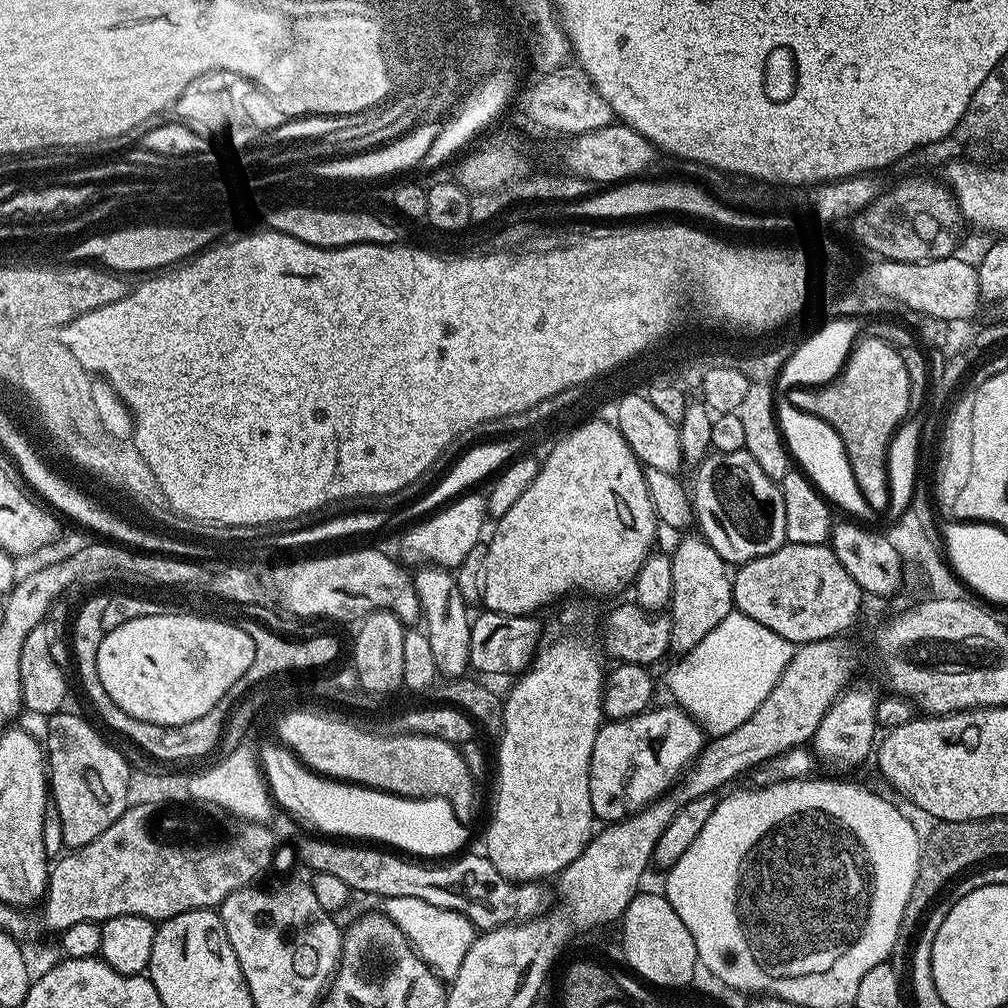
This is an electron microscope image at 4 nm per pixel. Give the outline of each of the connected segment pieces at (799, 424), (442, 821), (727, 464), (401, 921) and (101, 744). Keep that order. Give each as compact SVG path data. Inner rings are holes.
M781 403L778 408L780 431L784 434L784 442L799 471L803 472L816 489L823 494L829 504L849 512L849 517L860 522L868 522L874 516L872 507L862 498L862 490L858 490L858 482L854 482L854 470L850 470L850 462L846 458L846 450L842 446L842 438L826 422L817 416L806 414L792 404Z
M266 741L258 747L258 760L264 773L265 783L273 801L292 815L322 831L326 836L375 842L401 853L428 860L440 860L457 855L470 836L469 825L454 814L453 807L440 796L405 797L368 788L360 784L320 776L305 767L292 751L277 741Z
M712 452L695 472L694 520L700 523L699 535L729 566L762 558L785 544L786 502L782 502L779 483L766 478L762 466L748 452Z
M383 897L383 915L389 916L402 930L402 934L429 968L445 982L451 982L458 974L458 966L462 966L462 958L466 958L466 950L476 941L478 930L465 916L454 910L442 910L442 906L430 906L430 902L422 902L422 898L388 898Z
M61 710L47 717L48 744L46 740L46 771L50 777L50 800L56 804L62 818L64 847L75 850L94 842L106 826L118 822L128 808L127 782L133 769L128 760L112 744L100 737L92 724L80 716L71 716Z

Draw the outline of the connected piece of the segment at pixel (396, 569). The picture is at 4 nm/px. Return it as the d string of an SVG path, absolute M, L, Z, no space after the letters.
M376 548L275 565L270 573L270 586L276 588L286 608L306 614L310 619L326 616L344 622L358 622L372 612L387 610L406 626L412 626L423 615L411 573Z

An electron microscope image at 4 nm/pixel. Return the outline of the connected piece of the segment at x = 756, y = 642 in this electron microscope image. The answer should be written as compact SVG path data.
M733 610L718 622L718 626L714 626L714 630L710 630L710 634L706 634L706 638L702 638L702 642L698 642L698 646L694 646L694 650L677 659L680 661L668 676L668 688L676 699L673 701L694 717L709 737L725 736L730 730L742 726L742 722L746 722L746 718L766 702L766 694L770 694L778 678L782 678L782 670L786 670L793 651L794 645L782 638L782 634L774 634L774 630L762 626L762 622L754 622L754 618Z

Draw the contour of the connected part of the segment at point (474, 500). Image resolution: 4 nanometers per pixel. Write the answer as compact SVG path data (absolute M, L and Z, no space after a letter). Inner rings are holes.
M464 494L455 502L441 507L431 513L427 518L421 519L415 526L409 527L404 536L404 556L408 560L420 560L425 565L436 565L439 568L455 570L460 567L460 563L474 550L476 544L481 543L484 532L484 520L486 521L486 500L483 495L472 496L474 494Z

